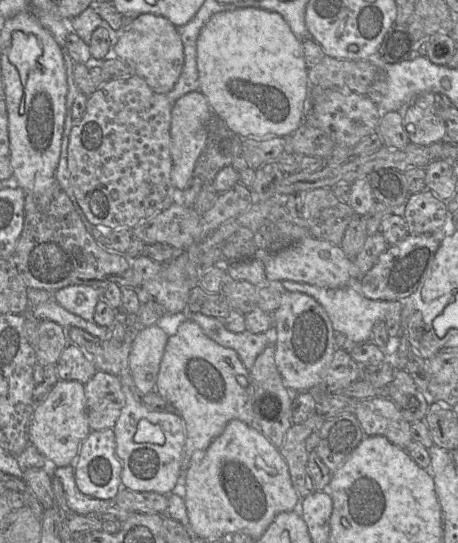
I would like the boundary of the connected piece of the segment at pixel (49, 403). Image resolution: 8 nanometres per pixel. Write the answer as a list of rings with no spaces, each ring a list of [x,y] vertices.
[[[58,380],[46,399],[34,410],[30,441],[51,465],[74,467],[80,447],[90,431],[84,384],[79,381]]]

